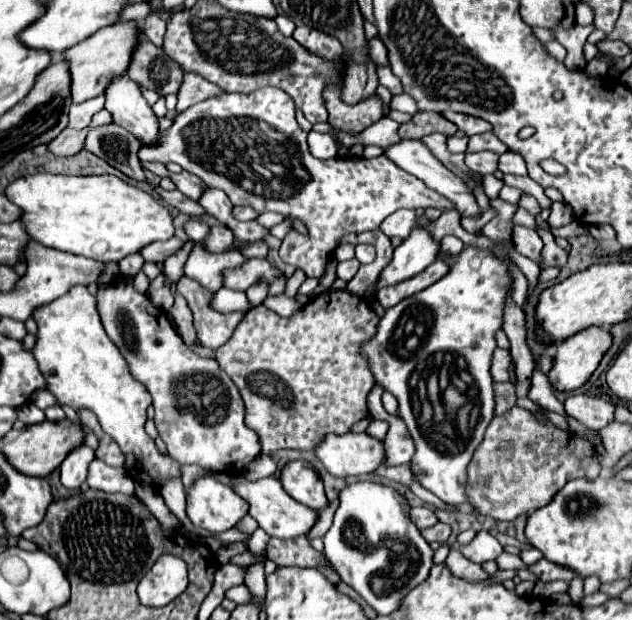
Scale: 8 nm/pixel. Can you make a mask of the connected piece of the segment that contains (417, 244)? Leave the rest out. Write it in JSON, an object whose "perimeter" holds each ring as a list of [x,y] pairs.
{"perimeter":[[[413,229],[407,239],[395,249],[393,261],[381,271],[379,275],[379,289],[383,285],[395,285],[399,281],[405,281],[417,273],[421,273],[425,267],[429,267],[435,257],[439,255],[441,243],[433,239],[433,235],[427,229]]]}

